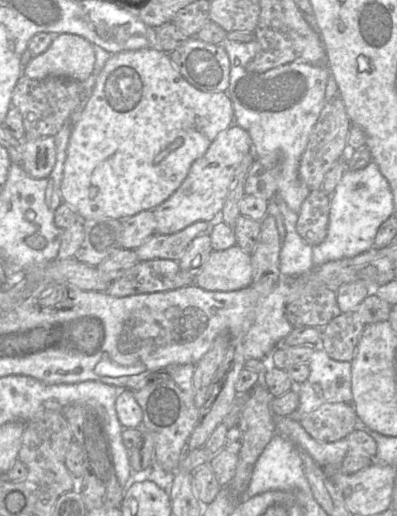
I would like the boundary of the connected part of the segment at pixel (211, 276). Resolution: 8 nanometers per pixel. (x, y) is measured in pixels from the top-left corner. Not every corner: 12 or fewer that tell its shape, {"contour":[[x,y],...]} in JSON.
{"contour":[[213,250],[195,284],[208,291],[250,286],[251,255]]}

